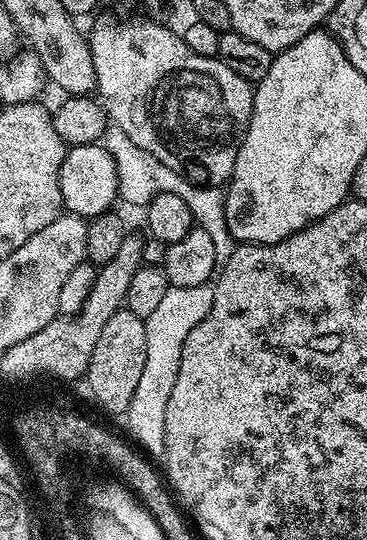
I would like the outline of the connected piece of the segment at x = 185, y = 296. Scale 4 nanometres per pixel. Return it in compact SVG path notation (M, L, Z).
M210 283L200 287L172 287L164 291L164 300L156 307L156 311L144 318L148 351L144 359L144 371L140 375L140 384L136 386L136 395L132 395L132 403L128 403L124 420L127 431L139 441L137 444L151 458L162 459L166 456L164 419L168 395L172 395L172 387L176 383L184 339L188 339L192 327L199 325L208 315L208 311L212 311L213 298L214 286Z

